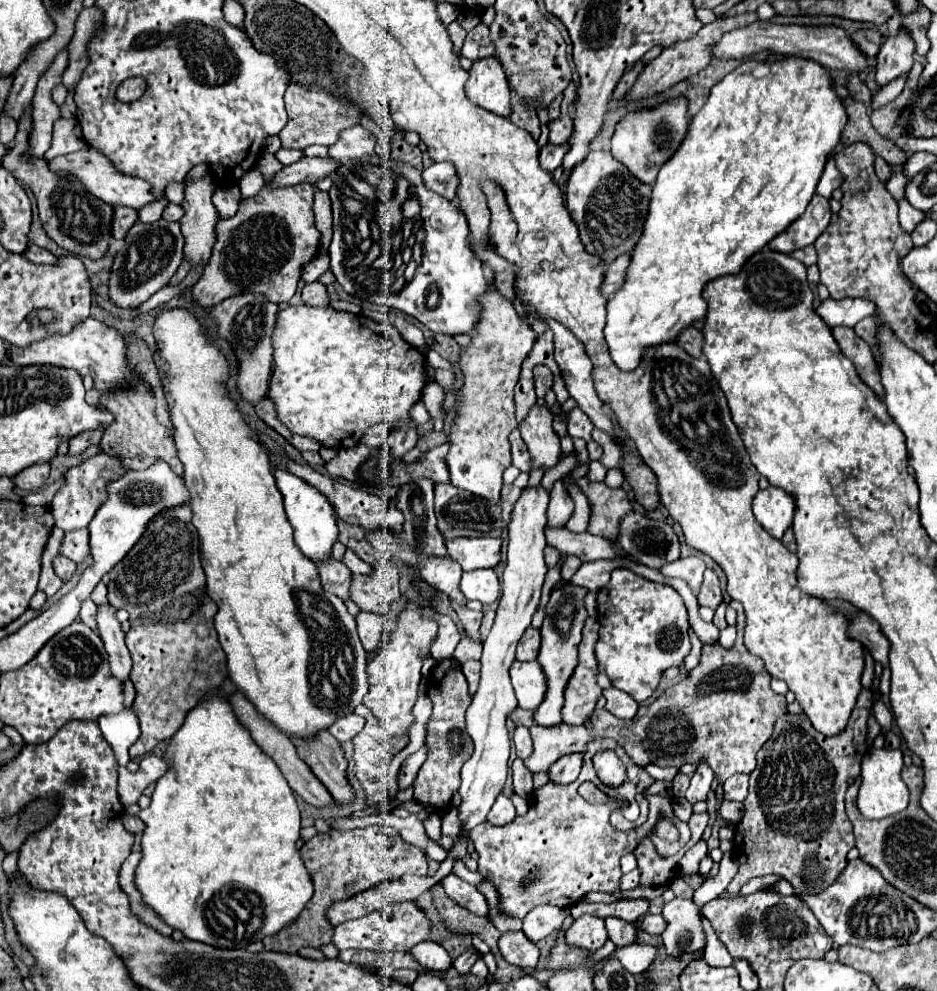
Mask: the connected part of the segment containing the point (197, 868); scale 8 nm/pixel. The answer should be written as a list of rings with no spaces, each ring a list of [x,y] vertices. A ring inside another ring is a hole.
[[[213,695],[209,699],[203,699],[191,711],[187,711],[183,725],[169,739],[169,745],[167,745],[163,757],[165,757],[165,763],[169,763],[171,767],[157,781],[155,793],[151,797],[151,805],[147,809],[139,809],[137,804],[124,806],[125,814],[137,815],[145,823],[145,831],[143,831],[143,839],[141,839],[143,859],[141,859],[141,863],[137,867],[137,875],[135,875],[135,885],[143,893],[145,903],[149,907],[153,907],[153,911],[157,911],[165,919],[165,923],[169,923],[173,929],[181,929],[187,939],[209,943],[215,947],[229,947],[229,949],[241,947],[241,949],[245,949],[251,941],[259,941],[265,935],[277,933],[281,927],[291,923],[301,913],[307,899],[313,895],[313,883],[311,883],[309,873],[305,871],[305,865],[301,863],[299,851],[295,847],[295,841],[299,839],[299,829],[301,829],[299,807],[297,807],[291,787],[287,785],[285,777],[279,771],[279,767],[275,765],[275,761],[269,755],[265,755],[261,751],[261,747],[257,747],[257,743],[251,739],[251,733],[239,723],[227,695]]]

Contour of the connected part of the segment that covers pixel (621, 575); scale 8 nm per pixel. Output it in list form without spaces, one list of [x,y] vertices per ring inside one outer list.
[[[615,569],[611,571],[611,581],[597,591],[597,611],[601,625],[599,641],[595,647],[599,671],[613,681],[613,687],[629,693],[635,701],[645,701],[647,697],[651,697],[661,679],[661,673],[667,667],[681,665],[691,651],[689,613],[681,595],[671,585],[649,581],[629,569]]]

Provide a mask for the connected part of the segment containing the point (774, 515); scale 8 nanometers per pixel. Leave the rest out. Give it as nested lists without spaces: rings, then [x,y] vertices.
[[[777,487],[761,489],[753,499],[753,515],[767,533],[781,539],[795,515],[795,497]]]

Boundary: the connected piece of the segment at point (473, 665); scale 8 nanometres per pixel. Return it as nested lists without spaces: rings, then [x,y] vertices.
[[[471,659],[471,661],[465,661],[461,665],[465,677],[467,677],[467,683],[469,683],[469,693],[473,695],[473,691],[477,691],[477,675],[479,675],[479,669],[481,669],[481,663]]]

